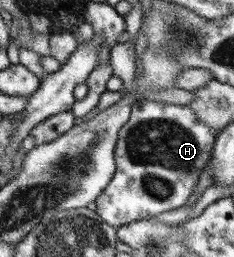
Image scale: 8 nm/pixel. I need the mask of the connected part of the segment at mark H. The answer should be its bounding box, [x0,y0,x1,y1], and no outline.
[94,99,215,229]

